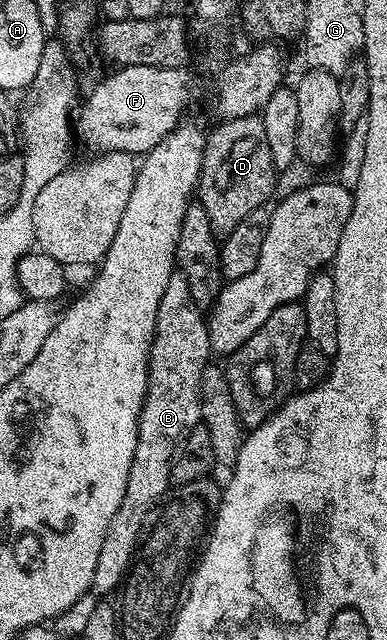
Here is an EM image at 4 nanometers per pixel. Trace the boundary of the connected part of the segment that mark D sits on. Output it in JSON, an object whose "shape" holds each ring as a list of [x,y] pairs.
{"shape":[[[259,114],[225,118],[218,123],[215,131],[207,134],[207,143],[203,149],[203,163],[199,173],[197,200],[205,208],[209,216],[209,224],[217,236],[226,236],[253,212],[253,208],[266,206],[272,201],[271,193],[275,190],[277,171],[273,164],[273,156],[269,152],[269,139],[265,137],[265,124]]]}

